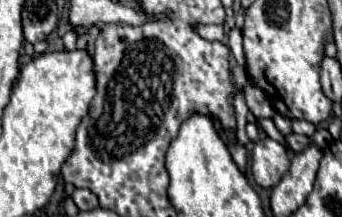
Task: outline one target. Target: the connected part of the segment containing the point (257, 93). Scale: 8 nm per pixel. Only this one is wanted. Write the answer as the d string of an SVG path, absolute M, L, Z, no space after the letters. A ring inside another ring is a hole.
M249 80L247 86L245 86L245 98L247 98L249 110L251 110L257 118L273 118L273 116L275 116L273 104L269 104L269 98L265 96L265 92L261 92L261 88L257 88L251 80Z

